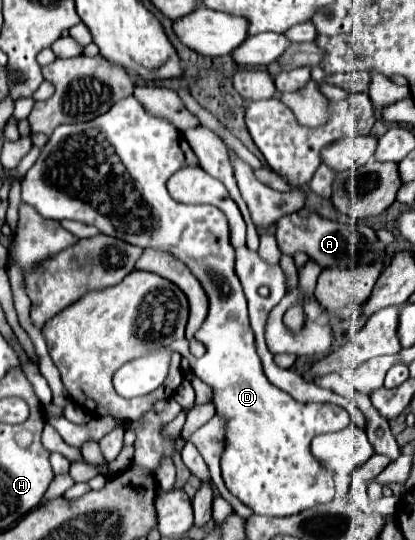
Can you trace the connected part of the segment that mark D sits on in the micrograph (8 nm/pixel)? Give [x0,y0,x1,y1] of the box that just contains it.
[21,97,351,517]

